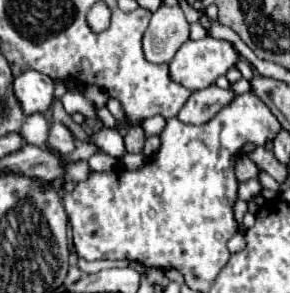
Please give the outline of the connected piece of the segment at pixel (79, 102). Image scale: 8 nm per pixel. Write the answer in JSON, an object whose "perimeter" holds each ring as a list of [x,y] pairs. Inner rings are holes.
{"perimeter":[[[65,93],[61,97],[63,105],[65,105],[65,111],[67,113],[85,113],[87,117],[97,117],[97,107],[89,103],[89,99],[85,99],[83,95],[79,93]]]}

